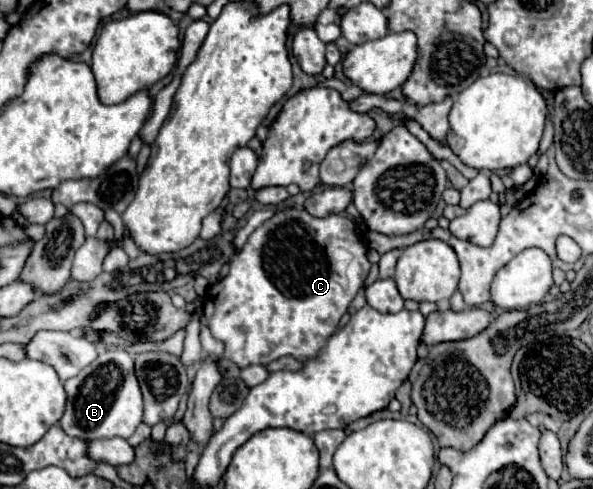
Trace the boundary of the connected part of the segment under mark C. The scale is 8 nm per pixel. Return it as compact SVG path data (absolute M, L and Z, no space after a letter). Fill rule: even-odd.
M283 209L257 227L245 247L231 259L231 271L225 279L209 287L203 313L209 319L209 329L215 339L225 343L227 359L239 367L253 363L267 365L279 357L291 355L299 361L315 359L327 339L335 333L339 319L347 313L349 303L369 275L367 245L355 233L355 225L345 215L329 215L323 219L311 217L303 209ZM241 327L247 331L243 333Z

